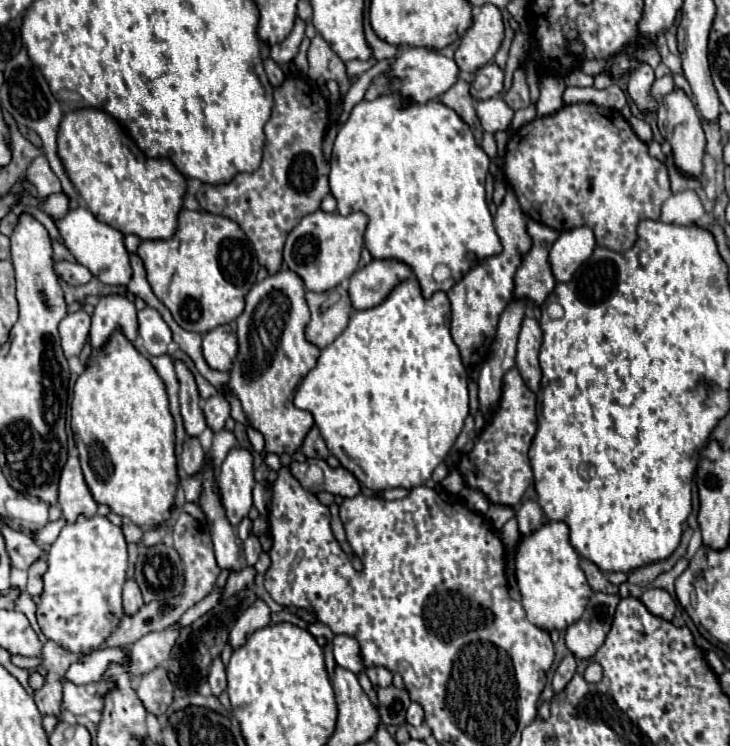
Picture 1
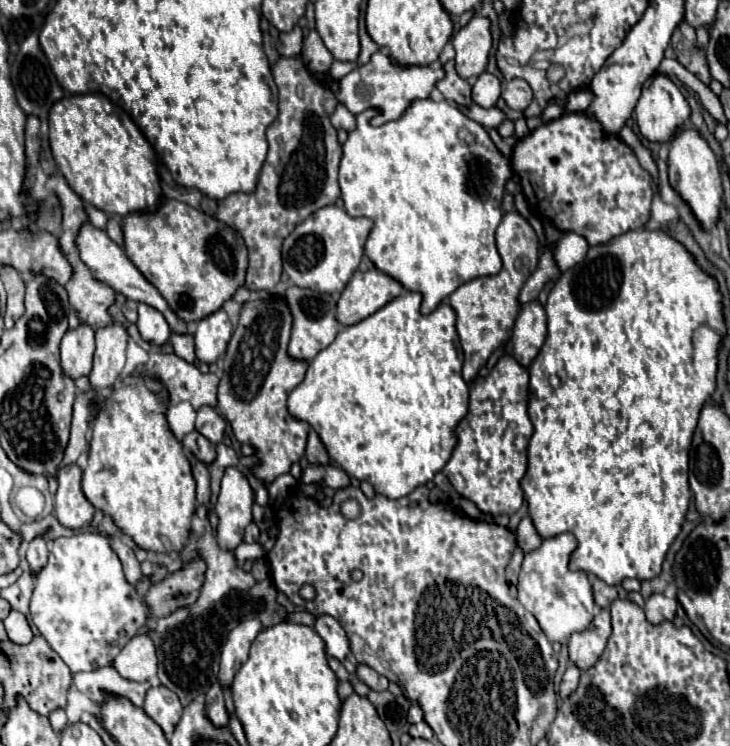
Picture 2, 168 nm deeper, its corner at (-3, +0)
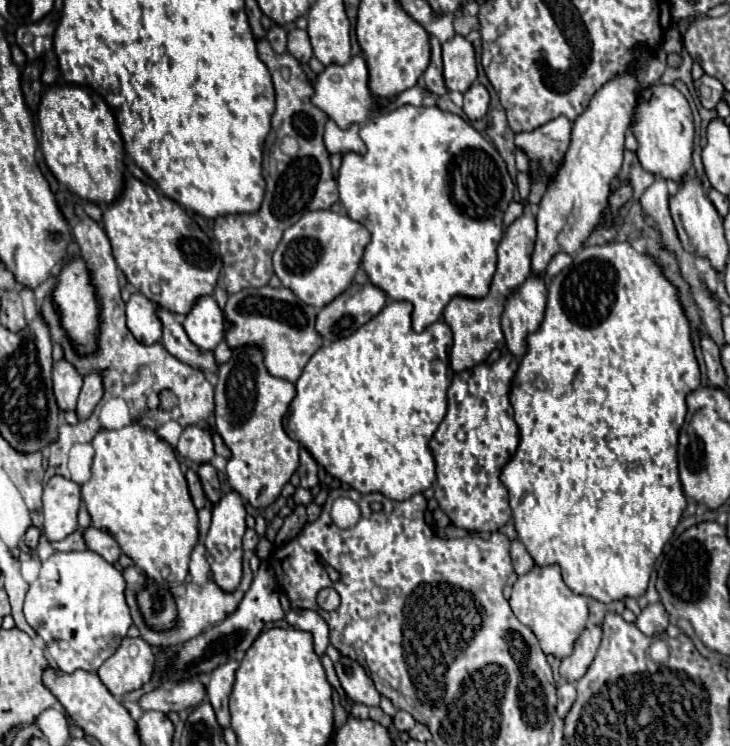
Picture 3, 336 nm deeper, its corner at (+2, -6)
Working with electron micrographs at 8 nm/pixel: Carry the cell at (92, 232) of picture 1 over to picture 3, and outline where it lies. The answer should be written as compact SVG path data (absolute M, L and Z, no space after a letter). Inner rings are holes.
M158 310L158 316L162 320L162 326L164 326L164 334L162 334L162 344L164 348L176 356L178 360L198 368L200 372L212 372L216 374L218 366L216 366L216 360L214 360L214 354L212 352L202 352L198 346L194 346L188 338L188 334L184 332L182 324L178 324L174 320L174 316L168 312L168 310Z

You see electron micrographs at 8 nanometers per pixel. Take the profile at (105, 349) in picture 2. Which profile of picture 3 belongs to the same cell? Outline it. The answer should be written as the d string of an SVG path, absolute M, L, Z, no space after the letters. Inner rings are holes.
M92 372L90 376L84 378L84 386L82 386L80 396L78 396L78 406L76 406L78 420L86 420L94 412L94 408L100 402L102 394L104 394L104 388L102 388L100 374Z

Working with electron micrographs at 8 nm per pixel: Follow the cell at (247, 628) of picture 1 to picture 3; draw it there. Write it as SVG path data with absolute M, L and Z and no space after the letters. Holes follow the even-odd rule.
M228 660L224 666L216 668L210 674L210 682L208 682L208 702L212 704L214 712L216 712L216 720L222 728L230 726L230 714L228 714L228 698L232 692L232 684L234 684L234 674L238 668L238 660Z

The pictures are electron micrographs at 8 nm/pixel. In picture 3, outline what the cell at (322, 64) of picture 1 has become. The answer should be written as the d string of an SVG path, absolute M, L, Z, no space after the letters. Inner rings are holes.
M292 26L288 30L288 52L302 64L308 64L308 60L312 58L312 46L308 40L306 30L300 30L296 26Z

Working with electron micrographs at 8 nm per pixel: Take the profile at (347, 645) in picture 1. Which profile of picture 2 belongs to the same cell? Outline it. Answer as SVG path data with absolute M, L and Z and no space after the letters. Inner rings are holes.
M321 616L315 622L315 630L325 640L327 654L335 656L339 662L345 662L347 654L351 652L351 646L349 646L349 638L347 638L345 630L341 628L341 624L335 618Z

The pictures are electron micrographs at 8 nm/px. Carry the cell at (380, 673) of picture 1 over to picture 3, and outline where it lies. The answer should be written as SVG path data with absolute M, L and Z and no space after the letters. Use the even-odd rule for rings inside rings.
M340 656L340 660L334 664L334 670L336 670L336 676L338 676L344 692L348 694L348 698L352 702L366 704L366 706L380 704L380 694L358 660Z

